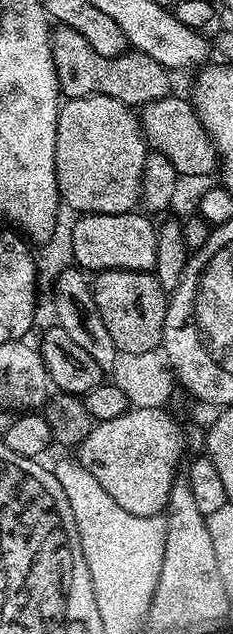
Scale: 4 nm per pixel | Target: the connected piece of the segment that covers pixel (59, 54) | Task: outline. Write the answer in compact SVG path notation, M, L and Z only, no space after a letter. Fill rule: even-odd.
M57 25L52 30L49 42L51 55L55 63L57 87L62 98L86 97L87 95L107 95L111 99L119 99L119 103L130 107L140 107L170 96L170 70L164 69L151 55L143 55L136 51L126 51L108 57L99 55L79 31L66 25Z

